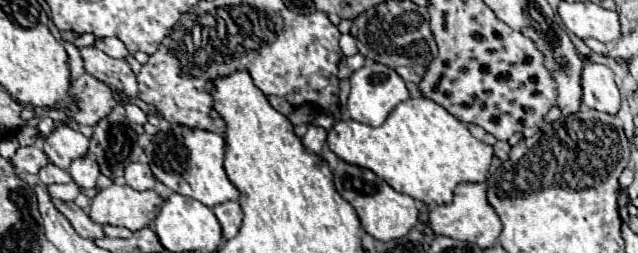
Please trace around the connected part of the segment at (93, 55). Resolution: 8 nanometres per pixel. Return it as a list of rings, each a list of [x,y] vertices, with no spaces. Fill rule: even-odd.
[[[86,46],[80,50],[84,60],[84,70],[98,80],[106,82],[112,88],[122,90],[128,98],[138,96],[138,84],[136,76],[130,70],[130,64],[126,60],[114,60],[102,50],[96,50],[96,46]]]

